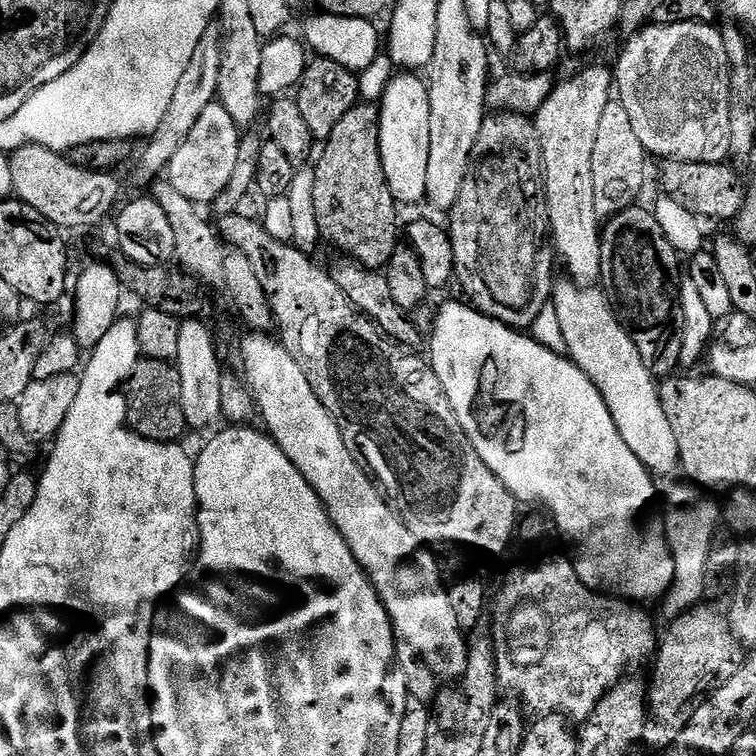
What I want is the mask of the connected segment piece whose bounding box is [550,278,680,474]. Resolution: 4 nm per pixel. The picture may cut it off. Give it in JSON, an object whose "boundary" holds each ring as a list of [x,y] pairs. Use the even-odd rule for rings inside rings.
{"boundary":[[[571,278],[557,279],[552,289],[550,303],[558,312],[559,323],[562,325],[563,337],[566,340],[567,355],[588,375],[590,382],[598,386],[606,406],[610,410],[610,418],[614,418],[614,426],[618,426],[618,434],[622,434],[622,442],[638,454],[648,471],[659,474],[663,468],[676,468],[680,462],[678,438],[674,438],[674,429],[666,419],[666,410],[662,410],[660,390],[652,371],[642,362],[642,354],[638,354],[638,346],[634,346],[632,335],[623,322],[616,316],[612,304],[603,291],[596,286],[581,286]]]}

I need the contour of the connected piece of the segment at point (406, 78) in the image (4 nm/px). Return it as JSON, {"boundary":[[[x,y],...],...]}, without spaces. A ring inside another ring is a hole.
{"boundary":[[[404,70],[384,88],[380,110],[382,170],[397,205],[416,204],[426,197],[426,169],[430,166],[430,102],[428,86],[415,71]]]}

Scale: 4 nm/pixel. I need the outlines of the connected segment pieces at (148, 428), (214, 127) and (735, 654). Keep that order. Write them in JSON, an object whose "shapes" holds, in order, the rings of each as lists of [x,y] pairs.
{"shapes":[[[[141,359],[126,388],[126,423],[142,438],[163,444],[179,441],[179,436],[186,432],[188,423],[182,414],[182,378],[169,361]]],[[[218,100],[208,104],[167,166],[166,178],[174,190],[196,203],[213,203],[234,174],[241,135],[237,124]]],[[[694,607],[671,621],[667,625],[668,633],[665,636],[663,633],[654,656],[656,669],[647,689],[648,717],[643,743],[657,750],[675,744],[701,700],[722,686],[722,682],[727,682],[746,655],[740,639],[732,632],[727,615],[720,613],[719,616],[714,609],[704,607]]]]}

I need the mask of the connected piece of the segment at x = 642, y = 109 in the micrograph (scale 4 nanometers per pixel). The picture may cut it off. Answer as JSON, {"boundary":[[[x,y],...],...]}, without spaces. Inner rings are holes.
{"boundary":[[[655,22],[649,23],[647,26],[640,29],[639,32],[633,32],[627,37],[628,40],[624,44],[624,49],[620,52],[620,57],[617,58],[616,64],[614,63],[614,88],[618,93],[618,100],[626,108],[628,114],[630,114],[631,125],[634,126],[634,131],[638,134],[638,139],[642,142],[642,146],[648,154],[654,154],[654,152],[668,152],[667,154],[674,160],[689,160],[696,163],[716,163],[723,164],[729,159],[730,156],[730,110],[732,109],[732,83],[730,82],[730,62],[726,58],[726,46],[722,42],[722,34],[720,28],[713,26],[712,24],[657,24]]]}

